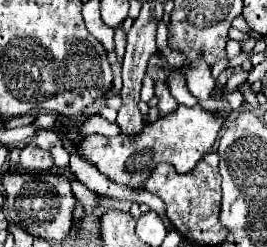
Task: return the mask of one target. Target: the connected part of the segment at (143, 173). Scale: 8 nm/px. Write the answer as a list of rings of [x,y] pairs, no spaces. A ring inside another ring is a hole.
[[[178,105],[178,109],[172,111],[170,115],[160,117],[154,123],[146,123],[144,129],[136,135],[126,133],[120,133],[116,137],[90,135],[82,139],[82,143],[76,147],[76,153],[82,159],[94,163],[110,181],[126,185],[130,189],[138,189],[146,183],[150,173],[160,163],[170,163],[176,169],[176,173],[188,173],[190,169],[194,169],[200,157],[212,147],[222,123],[224,117],[206,113],[200,105],[196,107]]]

